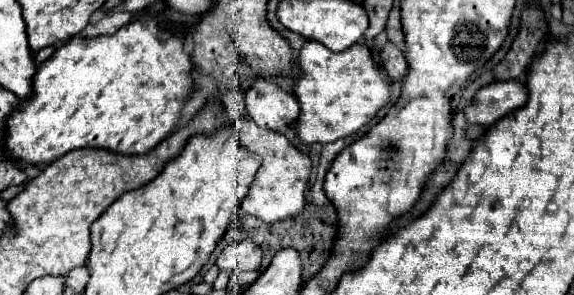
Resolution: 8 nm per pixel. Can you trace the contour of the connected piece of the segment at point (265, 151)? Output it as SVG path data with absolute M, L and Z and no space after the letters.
M243 115L243 119L239 121L239 129L243 137L241 141L243 147L251 155L261 157L261 167L255 173L249 193L241 201L241 211L259 217L265 223L277 223L301 215L305 211L305 203L307 203L305 191L309 187L309 175L311 175L309 155L297 149L295 145L291 145L283 133L273 133L257 127L249 115Z

